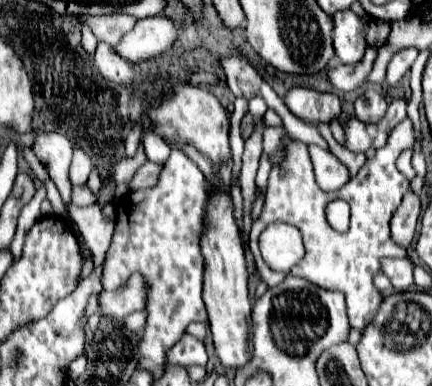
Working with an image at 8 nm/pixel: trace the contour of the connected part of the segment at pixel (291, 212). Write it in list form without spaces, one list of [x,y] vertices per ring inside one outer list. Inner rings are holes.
[[[404,119],[400,125],[396,125],[392,129],[386,145],[380,147],[376,151],[376,155],[364,163],[364,167],[358,171],[358,175],[352,177],[348,185],[344,185],[342,189],[332,191],[332,193],[326,193],[318,187],[318,183],[314,179],[314,167],[310,163],[308,147],[304,143],[294,141],[286,149],[288,155],[286,155],[286,161],[282,163],[282,167],[270,171],[268,191],[264,197],[264,209],[262,209],[262,215],[252,225],[252,253],[256,259],[260,279],[268,285],[268,289],[282,283],[282,279],[286,275],[266,269],[266,263],[258,249],[258,237],[268,223],[286,221],[300,229],[304,247],[306,247],[304,259],[298,265],[294,265],[290,273],[294,277],[304,277],[310,283],[320,285],[324,289],[342,291],[346,295],[350,325],[358,331],[366,329],[366,323],[370,323],[370,319],[374,319],[374,315],[378,313],[378,307],[382,305],[382,299],[384,299],[382,293],[372,283],[374,275],[380,273],[380,259],[406,257],[406,251],[392,243],[388,223],[390,223],[390,217],[396,211],[396,207],[402,203],[402,197],[408,191],[408,183],[410,183],[396,169],[396,159],[398,159],[400,151],[410,149],[412,143],[414,143],[412,123],[410,123],[410,119]],[[336,197],[348,201],[352,207],[348,233],[338,233],[338,231],[330,229],[330,225],[326,221],[326,213],[324,213],[326,205]]]

